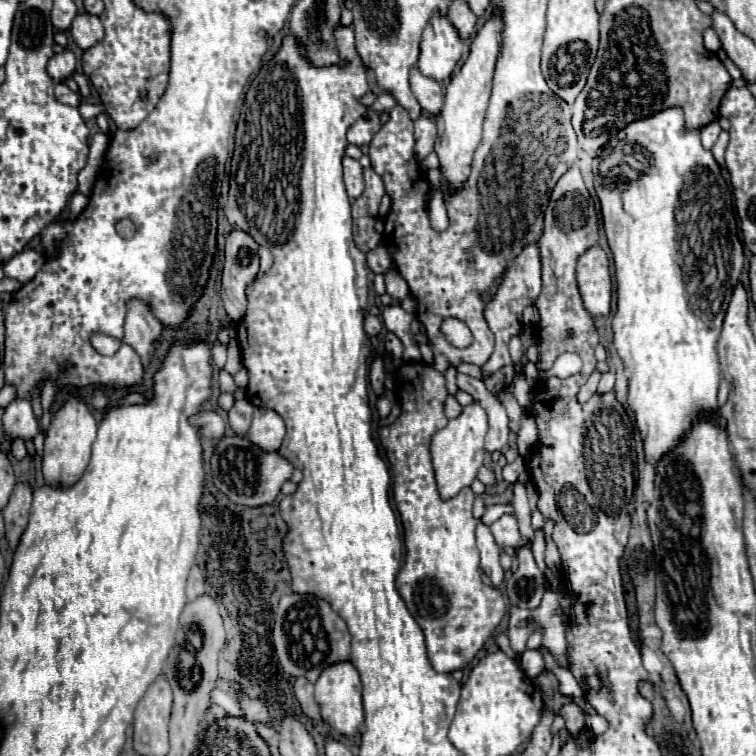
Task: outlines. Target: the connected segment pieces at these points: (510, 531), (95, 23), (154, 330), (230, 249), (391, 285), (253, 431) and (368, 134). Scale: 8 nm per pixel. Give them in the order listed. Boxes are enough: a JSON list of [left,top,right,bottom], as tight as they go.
[[491,516,525,548],[71,14,103,50],[123,300,163,364],[223,230,259,320],[385,270,409,302],[247,408,285,452],[347,112,381,146]]

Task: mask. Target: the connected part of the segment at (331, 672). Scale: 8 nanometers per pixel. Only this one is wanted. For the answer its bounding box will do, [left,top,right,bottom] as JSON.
[315,662,363,736]

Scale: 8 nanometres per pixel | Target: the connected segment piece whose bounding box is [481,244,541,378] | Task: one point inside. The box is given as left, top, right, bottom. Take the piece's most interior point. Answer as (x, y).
(521, 285)

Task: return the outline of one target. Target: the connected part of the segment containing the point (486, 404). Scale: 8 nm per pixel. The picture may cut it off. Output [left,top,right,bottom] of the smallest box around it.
[457,374,511,452]

